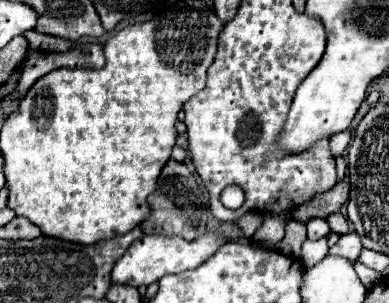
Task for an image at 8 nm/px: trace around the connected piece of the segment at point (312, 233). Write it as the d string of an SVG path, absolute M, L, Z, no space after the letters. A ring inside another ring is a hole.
M322 218L310 220L310 222L306 224L306 228L308 228L308 240L318 240L318 238L322 238L322 236L326 236L326 234L330 232L328 222L322 220Z

